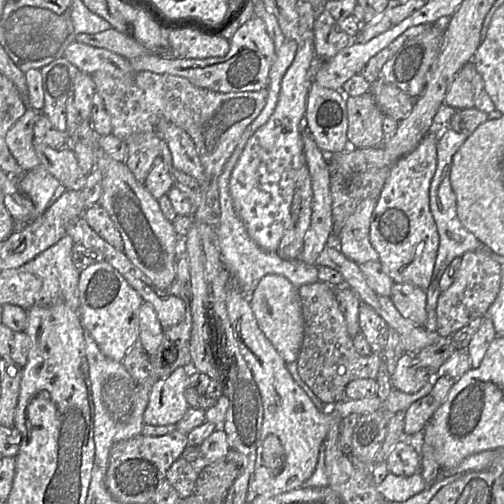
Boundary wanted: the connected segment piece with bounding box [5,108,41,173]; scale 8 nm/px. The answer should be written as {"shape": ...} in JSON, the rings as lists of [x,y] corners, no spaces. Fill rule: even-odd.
{"shape":[[[28,108],[26,113],[16,121],[5,136],[5,141],[11,154],[24,173],[40,165],[34,149],[33,133],[38,112],[41,111]]]}

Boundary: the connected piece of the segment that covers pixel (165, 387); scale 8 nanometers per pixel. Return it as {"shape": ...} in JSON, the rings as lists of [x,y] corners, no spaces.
{"shape":[[[190,363],[179,367],[151,388],[149,401],[143,413],[145,424],[154,426],[175,425],[190,408],[185,391],[189,375],[196,374]]]}

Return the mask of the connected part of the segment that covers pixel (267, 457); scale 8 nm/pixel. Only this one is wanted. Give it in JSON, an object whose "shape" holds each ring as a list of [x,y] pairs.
{"shape":[[[231,288],[226,301],[227,316],[240,352],[249,366],[261,394],[264,420],[261,444],[257,449],[257,464],[251,477],[251,489],[256,496],[271,497],[293,491],[313,474],[321,447],[329,427],[335,420],[350,414],[362,415],[382,410],[379,397],[360,400],[343,399],[333,405],[325,405],[329,412],[319,410],[294,381],[284,359],[259,328],[249,302],[239,288]]]}

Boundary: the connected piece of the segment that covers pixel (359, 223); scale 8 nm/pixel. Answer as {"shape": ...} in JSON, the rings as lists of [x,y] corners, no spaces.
{"shape":[[[376,199],[361,201],[349,216],[338,236],[337,248],[358,265],[378,262],[379,255],[370,242],[370,224]]]}

